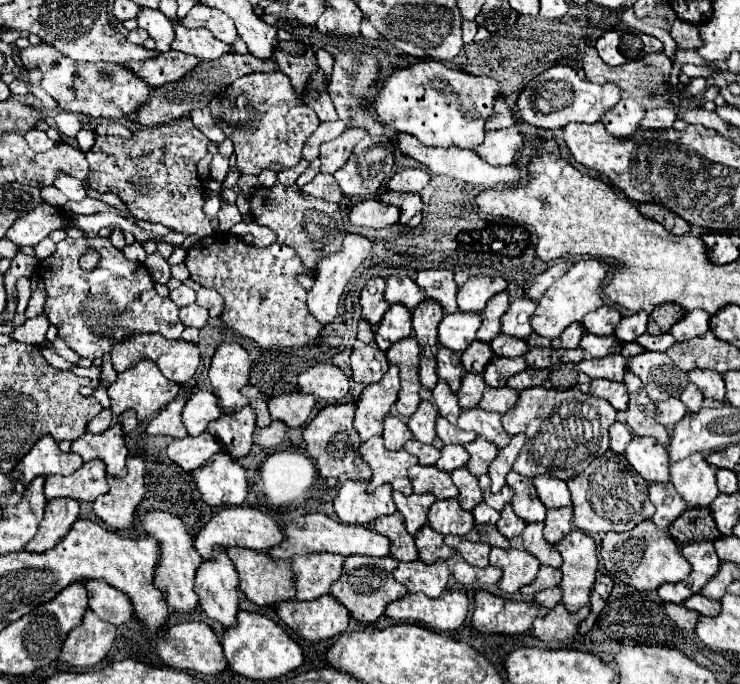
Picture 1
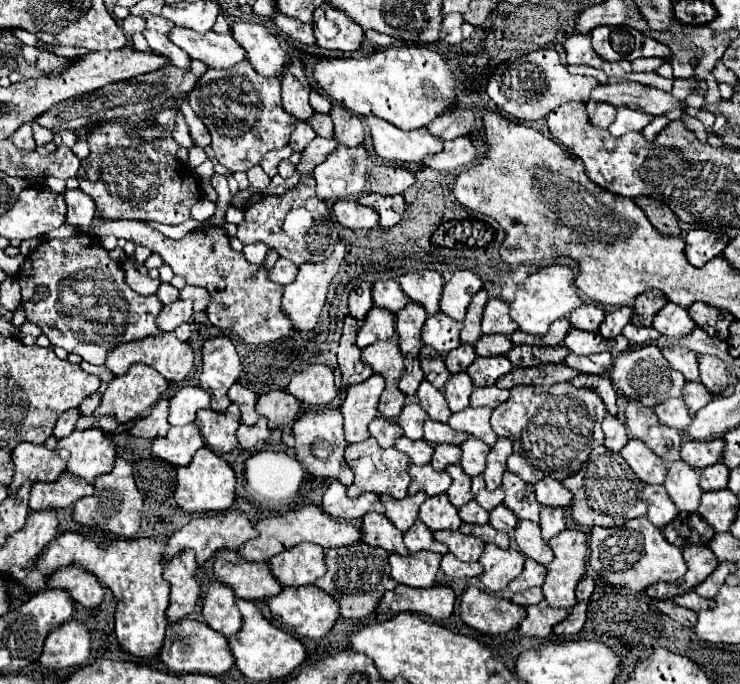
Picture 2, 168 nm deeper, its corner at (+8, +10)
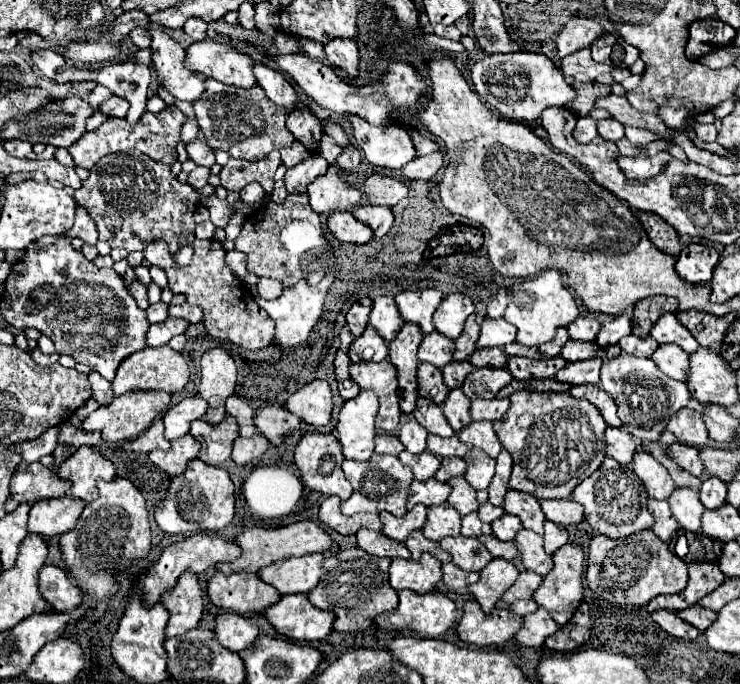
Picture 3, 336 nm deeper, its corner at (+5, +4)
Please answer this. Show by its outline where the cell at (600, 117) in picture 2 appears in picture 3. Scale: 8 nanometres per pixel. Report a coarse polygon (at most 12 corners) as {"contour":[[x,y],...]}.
{"contour":[[579,118],[573,136],[579,144],[597,136],[597,120]]}

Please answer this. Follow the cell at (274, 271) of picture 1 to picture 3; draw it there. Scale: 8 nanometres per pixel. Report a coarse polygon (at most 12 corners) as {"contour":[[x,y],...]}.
{"contour":[[163,240],[143,250],[169,290],[203,308],[205,330],[245,350],[275,324],[225,264],[217,240],[195,240],[179,268]]}

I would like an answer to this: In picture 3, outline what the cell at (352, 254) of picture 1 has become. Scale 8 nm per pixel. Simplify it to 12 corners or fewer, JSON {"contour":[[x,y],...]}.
{"contour":[[299,280],[257,304],[275,322],[273,344],[293,348],[317,324],[329,284]]}

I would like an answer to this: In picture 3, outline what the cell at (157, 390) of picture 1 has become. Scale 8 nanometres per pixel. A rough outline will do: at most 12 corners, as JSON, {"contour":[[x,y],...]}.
{"contour":[[127,392],[99,406],[85,432],[125,442],[169,406],[167,392]]}

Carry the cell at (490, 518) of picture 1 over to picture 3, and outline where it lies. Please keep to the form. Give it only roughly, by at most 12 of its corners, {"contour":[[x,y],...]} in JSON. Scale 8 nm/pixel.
{"contour":[[477,512],[463,516],[463,536],[491,534]]}

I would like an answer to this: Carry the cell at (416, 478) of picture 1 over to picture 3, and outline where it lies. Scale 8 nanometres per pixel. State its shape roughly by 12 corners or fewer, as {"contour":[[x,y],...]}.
{"contour":[[411,482],[407,510],[437,506],[451,494],[447,482]]}

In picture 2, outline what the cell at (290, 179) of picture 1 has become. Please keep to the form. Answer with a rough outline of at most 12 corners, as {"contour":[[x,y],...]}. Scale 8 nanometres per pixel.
{"contour":[[290,146],[268,152],[260,166],[270,178],[278,174],[278,164],[292,156]]}

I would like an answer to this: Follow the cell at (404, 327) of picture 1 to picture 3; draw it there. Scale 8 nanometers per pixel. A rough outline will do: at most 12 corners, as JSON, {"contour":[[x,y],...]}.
{"contour":[[371,326],[349,348],[351,364],[383,362],[387,342]]}

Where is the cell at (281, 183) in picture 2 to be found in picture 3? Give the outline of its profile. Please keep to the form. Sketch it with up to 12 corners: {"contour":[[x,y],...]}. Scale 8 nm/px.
{"contour":[[215,194],[207,198],[211,222],[225,228],[231,218],[227,200],[219,200]]}

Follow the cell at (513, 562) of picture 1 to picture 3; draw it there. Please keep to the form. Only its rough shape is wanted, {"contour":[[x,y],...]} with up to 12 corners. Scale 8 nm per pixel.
{"contour":[[493,558],[469,586],[483,612],[491,612],[519,576]]}

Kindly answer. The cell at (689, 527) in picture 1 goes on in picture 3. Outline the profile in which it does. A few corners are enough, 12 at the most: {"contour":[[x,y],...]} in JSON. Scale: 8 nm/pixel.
{"contour":[[685,532],[689,556],[685,562],[717,562],[721,542]]}

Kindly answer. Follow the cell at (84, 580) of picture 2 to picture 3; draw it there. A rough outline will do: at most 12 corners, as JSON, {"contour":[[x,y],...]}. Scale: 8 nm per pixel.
{"contour":[[39,570],[39,592],[57,612],[77,608],[83,596],[65,570]]}

